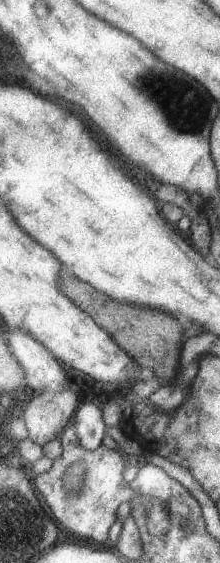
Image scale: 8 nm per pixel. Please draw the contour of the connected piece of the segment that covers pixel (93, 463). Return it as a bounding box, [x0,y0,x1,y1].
[35,423,172,543]

